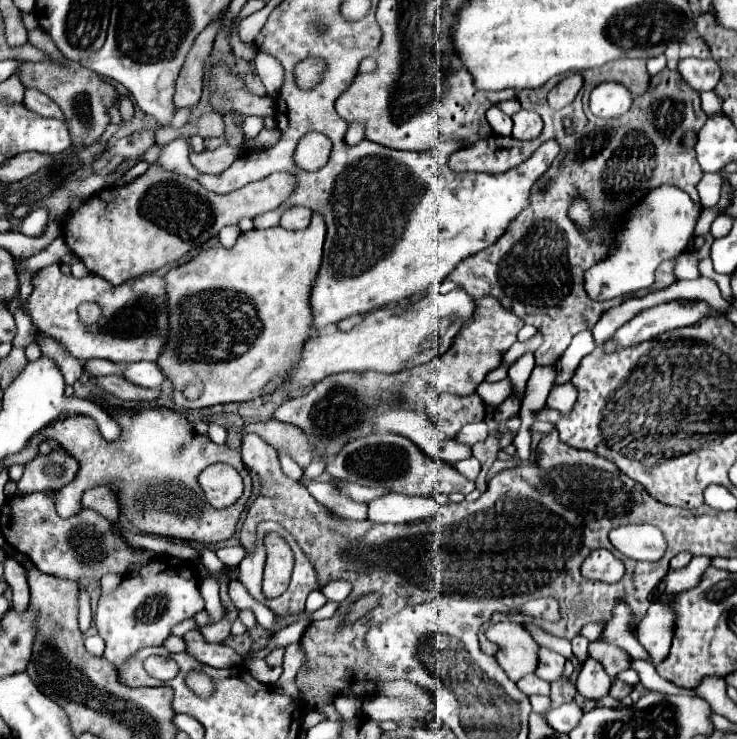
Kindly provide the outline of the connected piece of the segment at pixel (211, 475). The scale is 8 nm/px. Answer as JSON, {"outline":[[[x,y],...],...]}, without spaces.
{"outline":[[[213,464],[198,476],[207,501],[215,508],[227,508],[235,504],[243,494],[243,482],[235,468],[227,464]]]}

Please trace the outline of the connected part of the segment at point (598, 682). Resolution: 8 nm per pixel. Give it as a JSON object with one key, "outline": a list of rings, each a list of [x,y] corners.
{"outline":[[[589,658],[583,664],[579,680],[577,680],[579,694],[587,700],[601,700],[601,698],[609,696],[609,688],[611,688],[611,680],[603,672],[603,666],[597,660]]]}

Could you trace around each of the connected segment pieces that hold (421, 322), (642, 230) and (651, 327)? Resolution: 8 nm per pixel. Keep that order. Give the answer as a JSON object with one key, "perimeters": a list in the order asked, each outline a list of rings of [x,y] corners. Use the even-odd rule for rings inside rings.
{"perimeters":[[[[455,288],[447,294],[431,292],[417,302],[399,304],[395,308],[379,308],[365,316],[365,320],[349,332],[333,332],[311,338],[301,352],[295,372],[291,372],[291,384],[287,390],[315,384],[331,374],[339,372],[401,372],[413,368],[447,352],[455,336],[471,324],[475,312],[475,300],[465,290]]],[[[655,188],[647,200],[631,208],[621,224],[621,230],[611,238],[609,254],[597,266],[585,272],[585,290],[593,300],[613,300],[629,296],[637,290],[651,288],[655,282],[655,270],[663,260],[669,260],[683,252],[693,236],[695,222],[701,214],[701,204],[693,204],[689,196],[675,188]]],[[[703,300],[693,304],[667,302],[667,304],[647,308],[613,334],[611,340],[605,342],[603,352],[613,354],[617,350],[637,346],[645,340],[653,340],[663,332],[697,324],[701,318],[707,316],[707,310],[709,310],[709,304]]]]}

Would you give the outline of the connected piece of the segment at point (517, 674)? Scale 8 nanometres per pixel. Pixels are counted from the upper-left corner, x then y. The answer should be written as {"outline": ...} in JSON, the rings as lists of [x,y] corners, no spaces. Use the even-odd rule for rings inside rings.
{"outline":[[[495,622],[485,630],[487,640],[499,646],[495,658],[505,674],[517,682],[529,672],[535,672],[537,664],[537,642],[517,622]]]}

